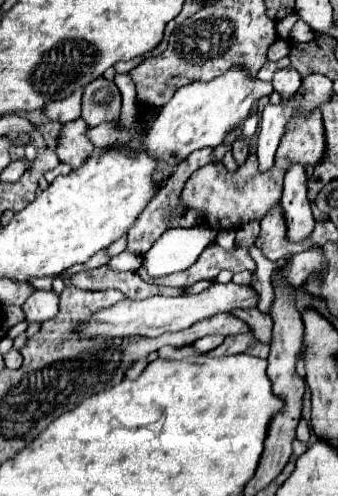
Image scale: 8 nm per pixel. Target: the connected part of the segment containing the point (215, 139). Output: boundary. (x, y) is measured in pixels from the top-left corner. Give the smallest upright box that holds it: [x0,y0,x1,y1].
[143,67,271,187]

